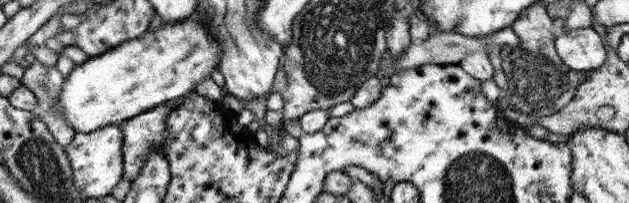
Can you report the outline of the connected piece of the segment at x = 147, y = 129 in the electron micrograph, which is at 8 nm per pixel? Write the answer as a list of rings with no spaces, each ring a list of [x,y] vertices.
[[[161,103],[120,124],[119,130],[123,132],[122,179],[132,182],[150,151],[154,151],[154,147],[164,148],[167,137],[165,118],[171,110],[173,109]]]

